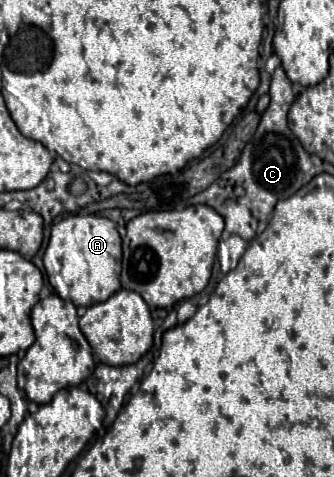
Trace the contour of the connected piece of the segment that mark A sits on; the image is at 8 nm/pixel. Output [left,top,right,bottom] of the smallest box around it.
[43,215,121,307]

